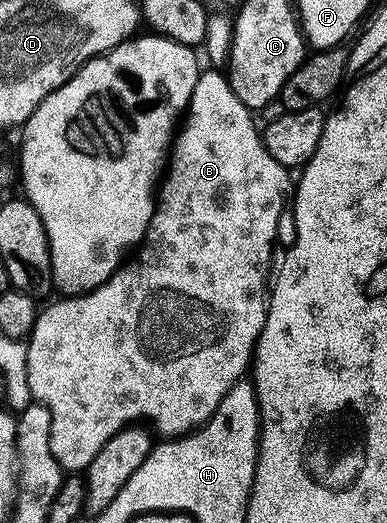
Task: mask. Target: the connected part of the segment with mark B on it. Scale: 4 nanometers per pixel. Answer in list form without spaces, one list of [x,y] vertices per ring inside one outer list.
[[[203,70],[200,71],[197,78],[197,86],[193,86],[193,94],[191,101],[187,103],[187,111],[181,120],[181,127],[178,129],[177,135],[173,141],[173,147],[169,153],[169,163],[165,168],[165,175],[162,177],[161,183],[157,188],[157,199],[155,202],[155,212],[151,215],[151,221],[147,227],[147,233],[143,235],[141,243],[138,245],[135,257],[131,261],[120,263],[115,269],[115,274],[110,276],[103,284],[98,284],[96,288],[92,288],[78,294],[67,294],[56,304],[51,304],[47,309],[40,311],[35,318],[35,325],[32,326],[29,333],[29,339],[26,341],[25,358],[27,358],[27,388],[32,392],[34,399],[38,403],[44,404],[51,415],[51,433],[49,434],[49,450],[52,452],[52,457],[60,464],[61,468],[66,470],[71,464],[80,464],[84,470],[87,470],[93,458],[97,458],[97,454],[105,446],[105,442],[109,442],[118,432],[124,428],[134,425],[136,422],[147,422],[143,420],[152,420],[155,423],[154,431],[156,433],[164,432],[163,436],[167,438],[178,438],[184,434],[190,433],[192,430],[198,429],[200,426],[207,423],[211,419],[211,415],[217,410],[217,406],[223,400],[223,395],[231,389],[233,385],[240,379],[239,376],[243,371],[248,371],[249,365],[253,360],[255,351],[255,342],[259,339],[263,324],[267,321],[267,306],[269,303],[269,276],[267,280],[267,271],[271,268],[271,247],[275,244],[275,235],[279,232],[279,219],[283,216],[283,191],[287,188],[288,169],[281,166],[281,162],[277,162],[277,158],[273,158],[269,154],[269,150],[265,150],[263,138],[260,129],[255,129],[255,120],[252,109],[246,108],[241,102],[241,98],[237,98],[237,94],[233,94],[231,83],[227,81],[226,75],[219,70]]]

